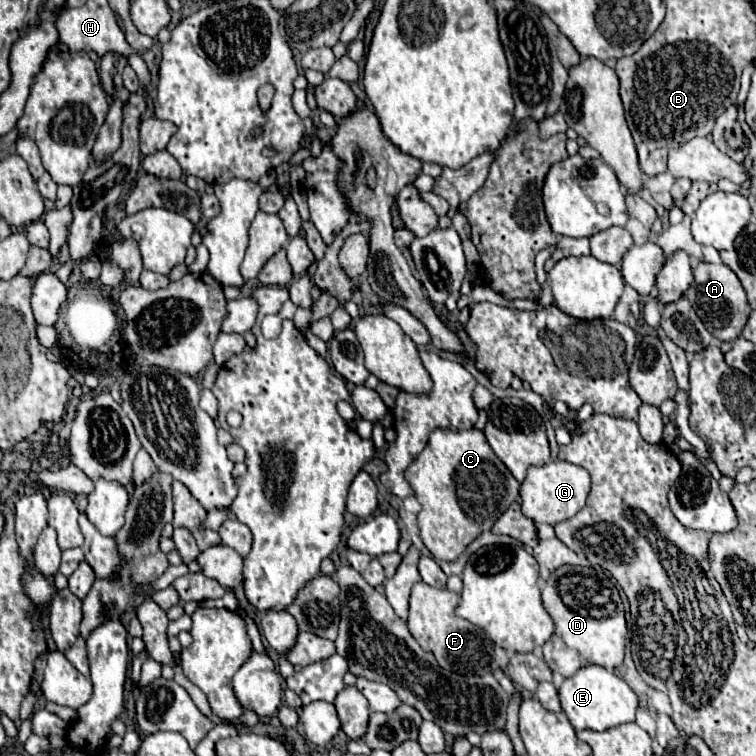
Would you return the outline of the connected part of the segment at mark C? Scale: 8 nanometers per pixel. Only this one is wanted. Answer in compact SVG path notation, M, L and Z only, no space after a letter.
M476 428L432 430L426 448L408 466L406 480L422 504L418 512L422 542L436 560L456 560L476 536L488 530L518 500L520 488L504 462L492 454L484 432Z

